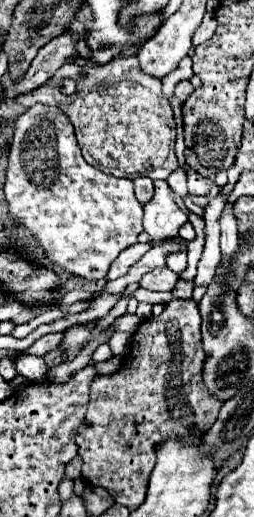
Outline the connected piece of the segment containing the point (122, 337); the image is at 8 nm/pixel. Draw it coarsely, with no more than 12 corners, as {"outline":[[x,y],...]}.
{"outline":[[115,332],[109,340],[113,354],[125,354],[131,334]]}

